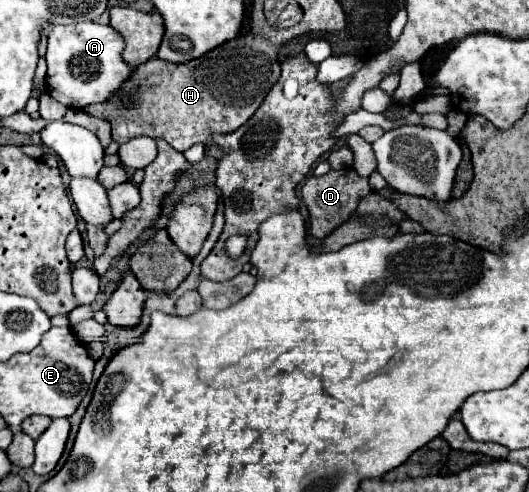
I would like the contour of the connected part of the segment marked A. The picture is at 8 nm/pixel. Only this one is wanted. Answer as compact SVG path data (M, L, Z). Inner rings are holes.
M78 22L70 26L54 26L48 36L48 74L46 88L48 94L68 108L82 110L90 104L106 102L122 84L134 74L134 68L124 62L124 38L112 26L96 22Z

